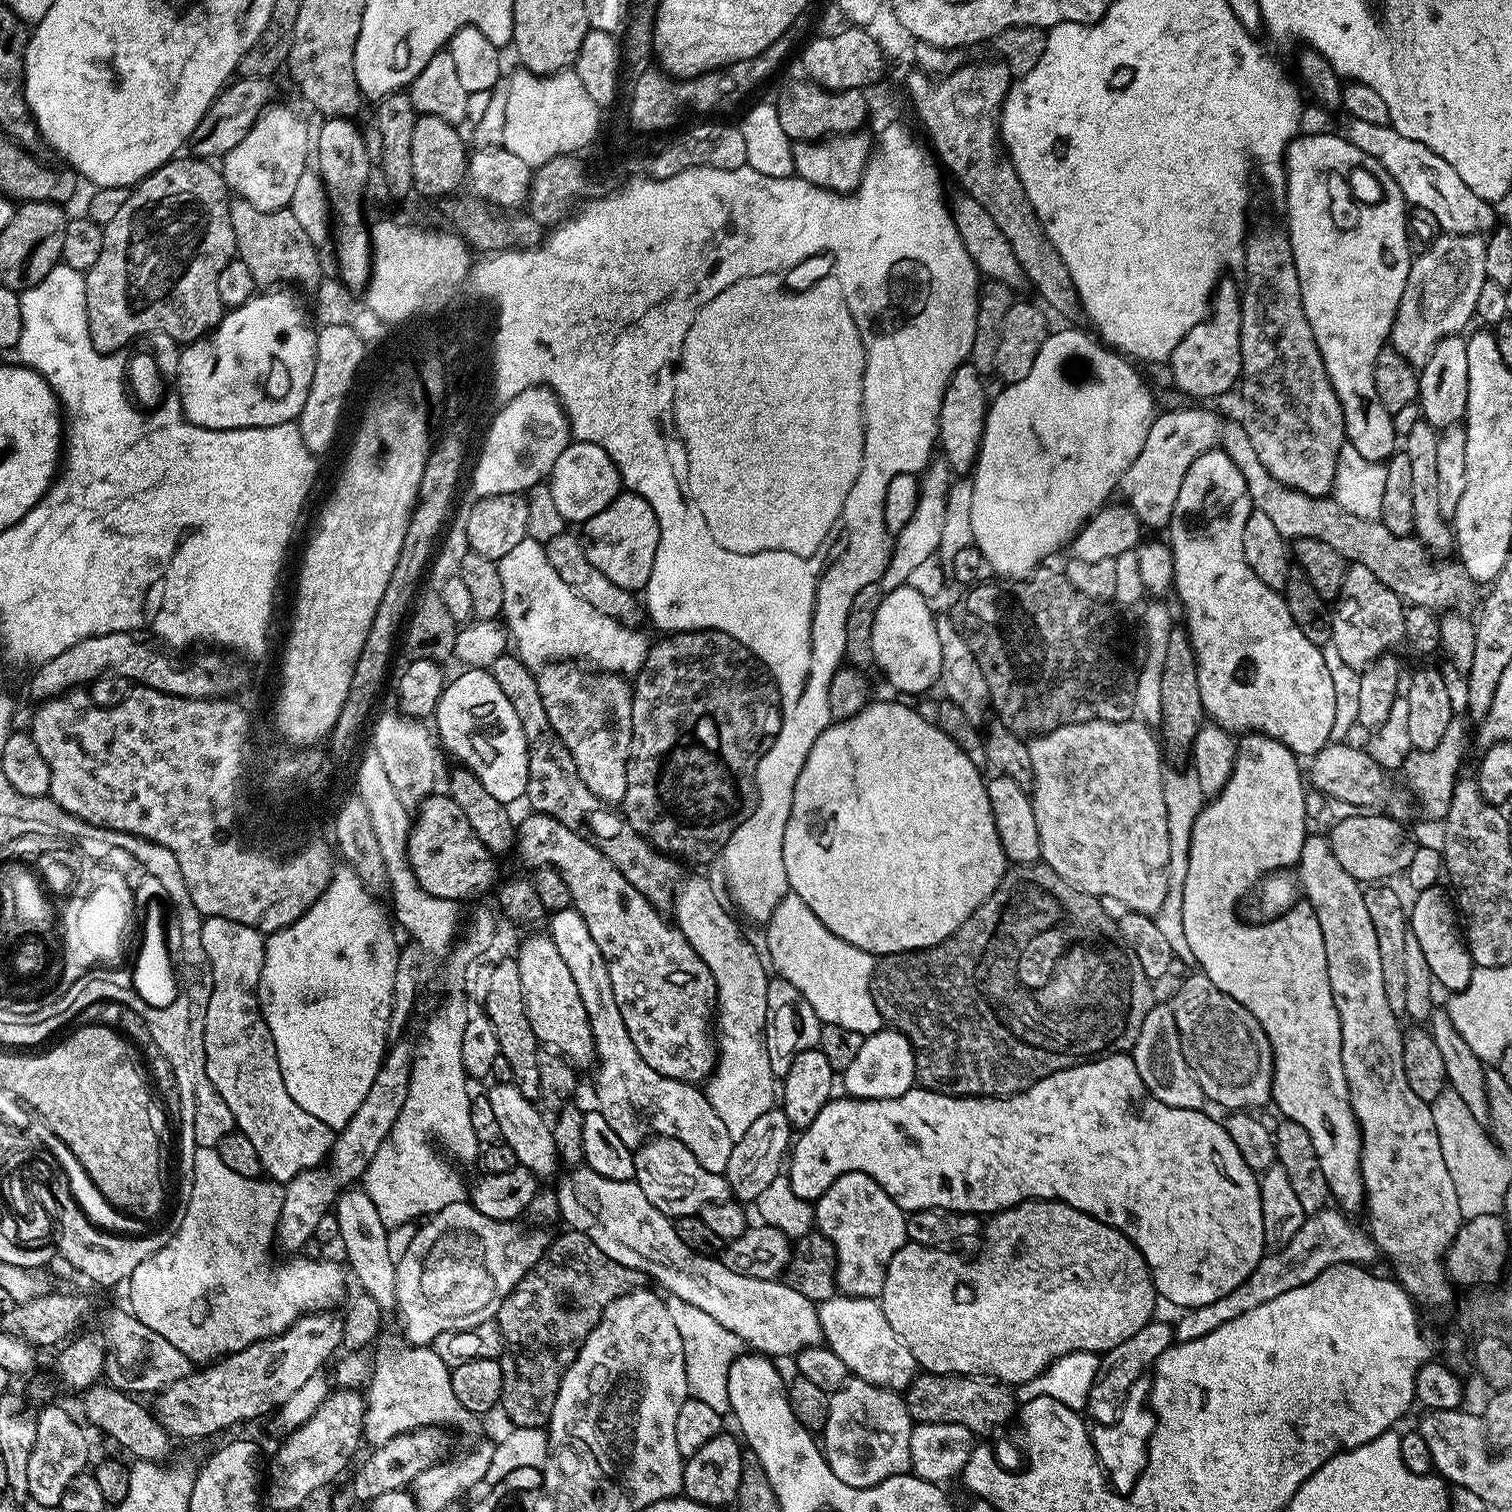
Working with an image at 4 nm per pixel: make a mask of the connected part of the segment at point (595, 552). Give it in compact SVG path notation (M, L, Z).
M621 491L616 500L606 506L606 510L594 514L594 518L588 520L586 531L589 540L586 551L590 562L594 562L594 566L598 566L598 570L610 578L610 582L629 590L643 589L654 566L660 537L658 518L654 518L650 502L634 492Z

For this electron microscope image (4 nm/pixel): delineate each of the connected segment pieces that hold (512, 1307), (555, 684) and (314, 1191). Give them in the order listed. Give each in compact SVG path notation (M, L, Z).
M564 1230L560 1237L553 1239L542 1258L518 1282L518 1286L508 1295L506 1302L498 1310L495 1321L504 1336L504 1351L498 1359L502 1370L502 1394L499 1407L508 1415L509 1425L517 1428L547 1429L550 1418L554 1414L554 1402L558 1398L558 1390L566 1370L580 1353L580 1347L586 1342L590 1330L598 1326L606 1306L627 1292L637 1292L645 1287L644 1273L630 1266L622 1266L622 1262L614 1262L614 1258L606 1258L594 1242L584 1232Z
M553 662L543 665L535 673L536 685L538 686L538 694L542 694L542 706L546 710L546 718L550 722L550 726L556 732L556 737L564 743L566 750L574 758L574 766L578 770L578 774L582 778L582 782L586 782L586 786L591 790L593 797L597 801L603 802L608 806L616 806L621 803L626 794L626 774L628 773L628 751L630 750L630 742L632 741L632 688L630 687L623 675L614 672L602 672L599 670L585 670L583 667L577 666L572 662Z
M401 1038L395 1041L385 1051L378 1074L374 1074L374 1082L370 1085L366 1098L362 1098L362 1106L358 1106L358 1110L354 1110L354 1118L350 1118L350 1122L346 1122L346 1126L335 1133L327 1161L319 1168L299 1172L293 1180L283 1185L284 1201L280 1207L280 1219L275 1221L274 1229L276 1228L277 1242L286 1251L292 1252L288 1254L296 1254L304 1243L313 1239L315 1227L322 1216L333 1211L337 1197L363 1177L374 1154L378 1154L378 1146L382 1146L398 1114L402 1114L402 1106L406 1106L413 1055L414 1044L411 1039L408 1041L408 1038Z

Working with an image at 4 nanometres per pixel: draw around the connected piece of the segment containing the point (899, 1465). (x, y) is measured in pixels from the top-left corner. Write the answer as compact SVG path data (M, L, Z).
M849 1379L830 1396L830 1418L822 1433L822 1451L830 1470L846 1486L869 1488L886 1478L913 1471L910 1434L914 1421L899 1391L879 1388L865 1380Z

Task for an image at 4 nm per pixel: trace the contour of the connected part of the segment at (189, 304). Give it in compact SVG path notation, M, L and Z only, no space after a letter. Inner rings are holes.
M173 158L168 163L161 166L158 170L154 170L140 181L129 191L126 203L122 206L122 210L118 210L118 215L103 225L104 241L102 242L102 254L98 254L98 262L94 262L94 266L84 276L86 282L86 314L88 315L88 337L91 338L92 344L96 349L105 354L116 354L124 348L128 343L135 341L137 338L144 336L148 332L161 332L162 334L170 334L170 338L179 340L181 345L187 346L194 340L199 340L211 333L212 329L219 324L225 314L225 306L218 298L218 274L222 274L222 270L226 266L226 262L230 262L236 256L236 239L234 238L234 230L230 226L230 210L228 209L230 193L228 185L224 183L224 177L219 171L216 172L211 167L209 161L199 158L187 158L188 160L180 160L181 158ZM165 268L168 272L176 272L172 276L172 281L168 284L168 289L161 294L156 300L156 272L160 272Z

